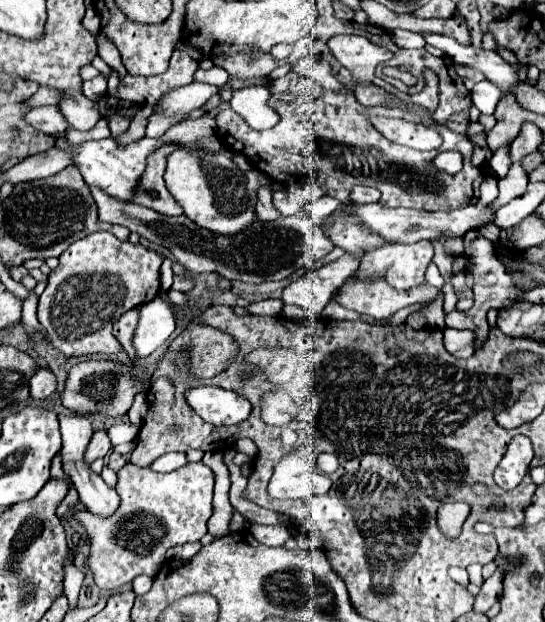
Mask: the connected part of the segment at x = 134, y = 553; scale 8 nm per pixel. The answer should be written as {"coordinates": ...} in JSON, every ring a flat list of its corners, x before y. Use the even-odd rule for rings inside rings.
{"coordinates":[[128,462,118,472,116,492,122,502,112,518,94,518,94,514,86,512,82,506,74,512,90,536,92,552,88,566,102,590,120,588,140,574,156,576,168,548,198,542,208,532,206,522,212,516,214,472,202,462,188,462,184,468,170,474,138,468]]}

